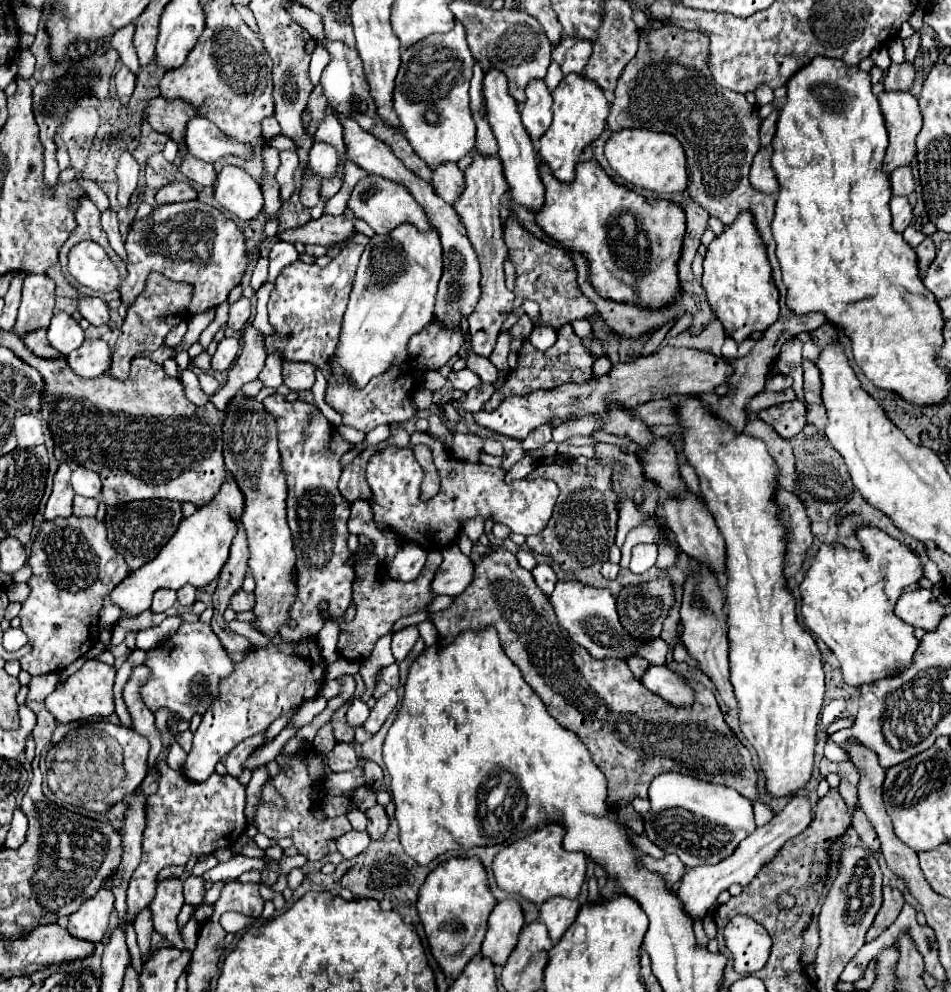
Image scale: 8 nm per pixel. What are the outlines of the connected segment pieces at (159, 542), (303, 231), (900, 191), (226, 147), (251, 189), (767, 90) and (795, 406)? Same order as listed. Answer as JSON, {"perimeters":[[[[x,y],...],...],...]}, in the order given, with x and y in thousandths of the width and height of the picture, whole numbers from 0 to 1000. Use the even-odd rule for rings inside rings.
{"perimeters":[[[[160,503],[160,505],[143,505],[135,507],[128,513],[116,511],[111,517],[111,533],[114,533],[114,543],[122,551],[126,559],[130,559],[132,570],[137,576],[147,574],[156,564],[164,561],[164,555],[177,547],[177,543],[185,537],[187,527],[191,525],[191,515],[187,505],[175,505],[175,503]]],[[[339,217],[336,221],[328,221],[318,229],[301,231],[292,235],[292,243],[301,245],[318,245],[318,247],[349,247],[362,243],[372,233],[370,223],[360,217]]],[[[946,168],[936,176],[938,184],[938,197],[951,197],[955,199],[961,193],[961,180],[957,174],[957,168]]],[[[204,118],[196,128],[196,146],[204,158],[227,164],[227,160],[239,156],[250,156],[260,162],[266,158],[265,147],[252,144],[236,136],[227,126],[215,118]]],[[[240,166],[227,178],[225,201],[231,209],[252,221],[267,221],[275,213],[273,186],[252,168]]],[[[800,86],[793,92],[795,96],[795,106],[808,106],[814,100],[813,91],[807,86]]],[[[831,404],[831,406],[816,408],[816,410],[808,410],[808,412],[799,414],[797,420],[803,426],[812,428],[814,434],[824,443],[835,443],[850,428],[848,408],[843,404]]]]}

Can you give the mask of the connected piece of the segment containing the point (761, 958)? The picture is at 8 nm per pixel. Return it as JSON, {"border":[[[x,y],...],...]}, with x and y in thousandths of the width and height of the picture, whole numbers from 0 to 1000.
{"border":[[[782,922],[770,924],[761,936],[761,949],[772,965],[770,973],[774,981],[789,983],[805,973],[812,949],[793,926]]]}

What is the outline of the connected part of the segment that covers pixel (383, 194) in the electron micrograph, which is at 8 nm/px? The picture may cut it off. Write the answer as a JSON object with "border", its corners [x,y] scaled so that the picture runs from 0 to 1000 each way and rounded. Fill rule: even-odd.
{"border":[[[387,176],[385,180],[376,182],[376,186],[372,189],[372,193],[368,197],[366,209],[372,213],[374,219],[383,221],[393,231],[393,235],[410,235],[414,229],[419,229],[423,225],[433,225],[433,227],[437,227],[440,233],[452,231],[448,213],[437,205],[437,201],[431,197],[429,191],[421,184],[412,184],[412,182],[395,178],[395,176]],[[385,195],[391,195],[391,197],[385,199]]]}

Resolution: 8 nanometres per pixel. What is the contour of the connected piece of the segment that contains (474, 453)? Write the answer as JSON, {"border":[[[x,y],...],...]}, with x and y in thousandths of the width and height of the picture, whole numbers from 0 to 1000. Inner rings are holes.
{"border":[[[477,436],[477,449],[475,449],[475,455],[490,463],[490,465],[503,465],[503,455],[507,453],[507,443],[501,441],[501,439],[488,439],[488,436]]]}

